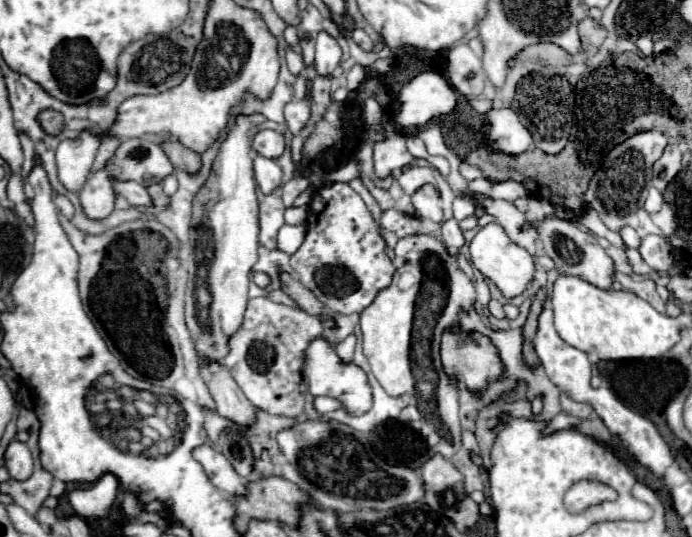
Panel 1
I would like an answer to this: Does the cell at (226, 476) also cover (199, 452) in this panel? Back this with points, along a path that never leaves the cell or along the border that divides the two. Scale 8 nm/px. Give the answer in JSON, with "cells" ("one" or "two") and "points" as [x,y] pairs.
{"cells":"one","points":[[217,465]]}

